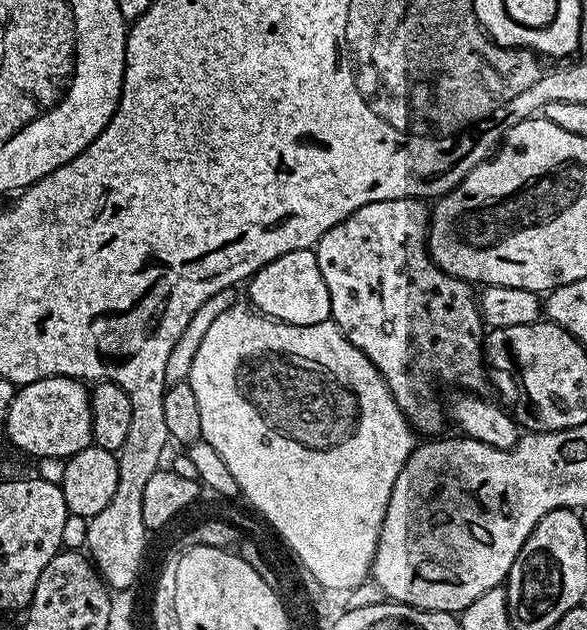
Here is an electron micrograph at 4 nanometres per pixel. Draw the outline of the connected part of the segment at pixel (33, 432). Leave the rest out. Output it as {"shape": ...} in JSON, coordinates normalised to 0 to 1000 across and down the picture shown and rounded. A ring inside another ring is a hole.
{"shape":[[[87,597],[43,610],[22,627],[3,679],[24,710],[49,717],[60,727],[114,727],[133,721],[133,714],[158,703],[152,617],[138,605],[116,597]]]}

